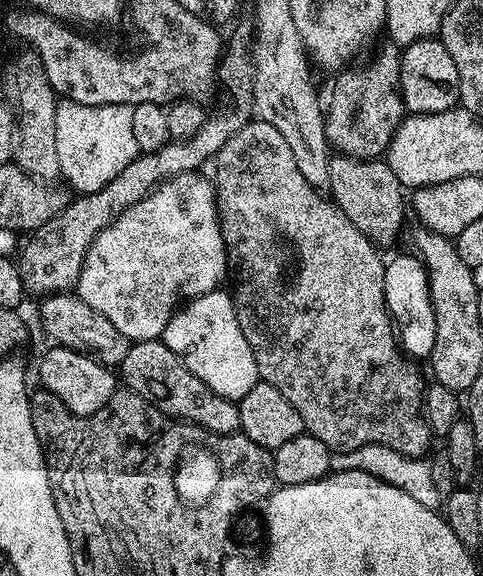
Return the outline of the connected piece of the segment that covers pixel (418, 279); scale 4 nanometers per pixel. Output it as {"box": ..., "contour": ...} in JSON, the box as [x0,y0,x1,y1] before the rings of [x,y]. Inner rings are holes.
{"box":[384,255,437,359],"contour":[[[399,255],[384,266],[385,299],[387,311],[396,328],[397,340],[402,352],[413,359],[430,358],[433,343],[437,339],[437,319],[431,302],[431,288],[427,269],[418,256]]]}

